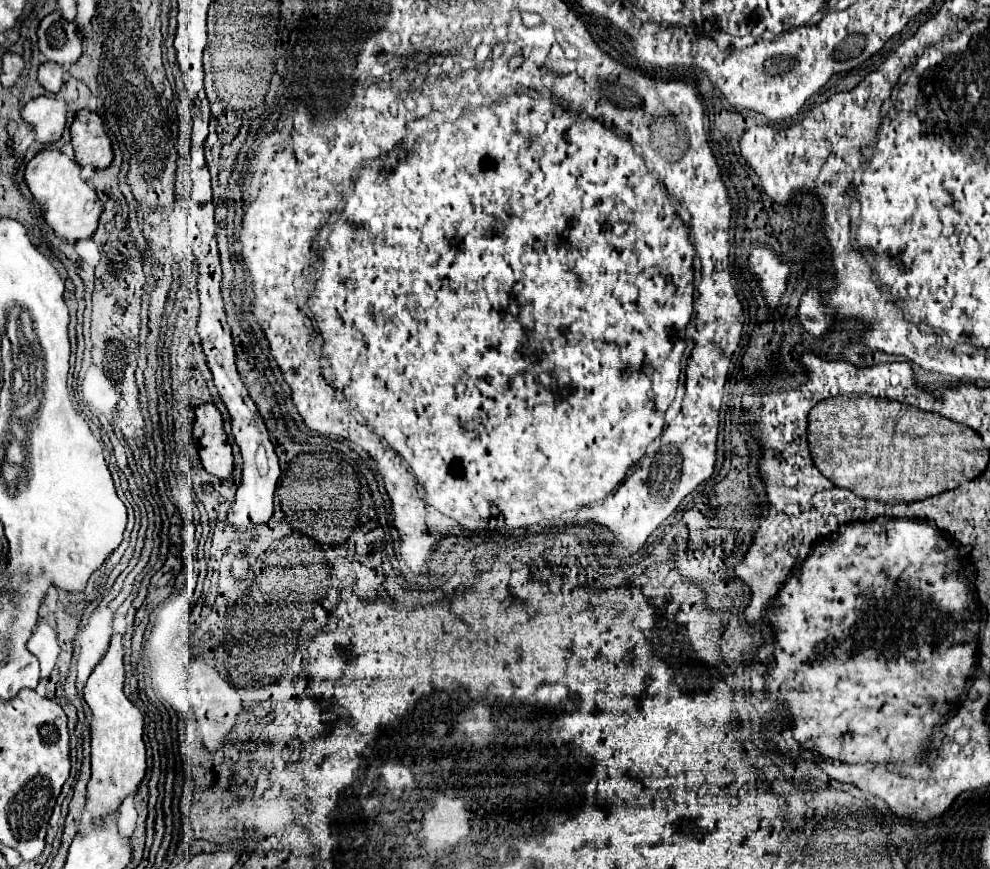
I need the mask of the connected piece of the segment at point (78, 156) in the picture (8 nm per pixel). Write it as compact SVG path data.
M89 110L77 112L71 124L71 144L75 148L75 160L79 166L93 166L103 170L109 168L115 158L101 116Z

